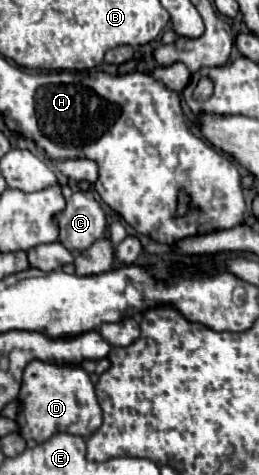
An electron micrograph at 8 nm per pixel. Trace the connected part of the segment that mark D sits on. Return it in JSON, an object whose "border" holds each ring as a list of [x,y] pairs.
{"border":[[[32,360],[24,368],[24,382],[20,390],[20,400],[24,404],[18,424],[20,434],[26,440],[36,440],[38,444],[48,440],[56,432],[68,432],[88,438],[102,424],[102,410],[90,382],[88,372],[80,364],[56,364]]]}

